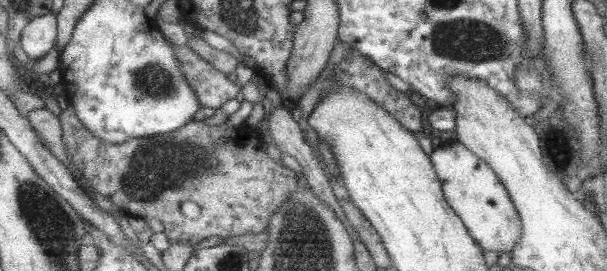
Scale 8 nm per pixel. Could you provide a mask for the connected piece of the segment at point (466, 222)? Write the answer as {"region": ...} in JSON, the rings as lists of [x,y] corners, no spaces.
{"region":[[[444,141],[436,149],[432,149],[430,154],[430,162],[433,165],[433,170],[437,175],[437,179],[441,183],[442,194],[444,200],[449,204],[449,207],[461,219],[467,233],[473,238],[483,251],[495,251],[498,255],[505,251],[512,251],[521,236],[521,222],[514,208],[507,190],[495,173],[486,165],[486,163],[473,155],[462,143],[458,141]]]}

